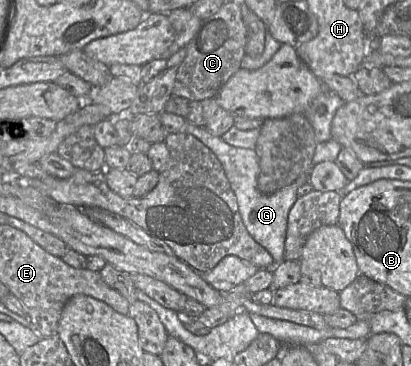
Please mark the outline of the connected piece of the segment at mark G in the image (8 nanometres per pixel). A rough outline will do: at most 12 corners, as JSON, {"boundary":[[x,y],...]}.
{"boundary":[[186,121],[216,155],[249,234],[284,260],[289,211],[302,174],[271,195],[257,185],[258,157]]}

